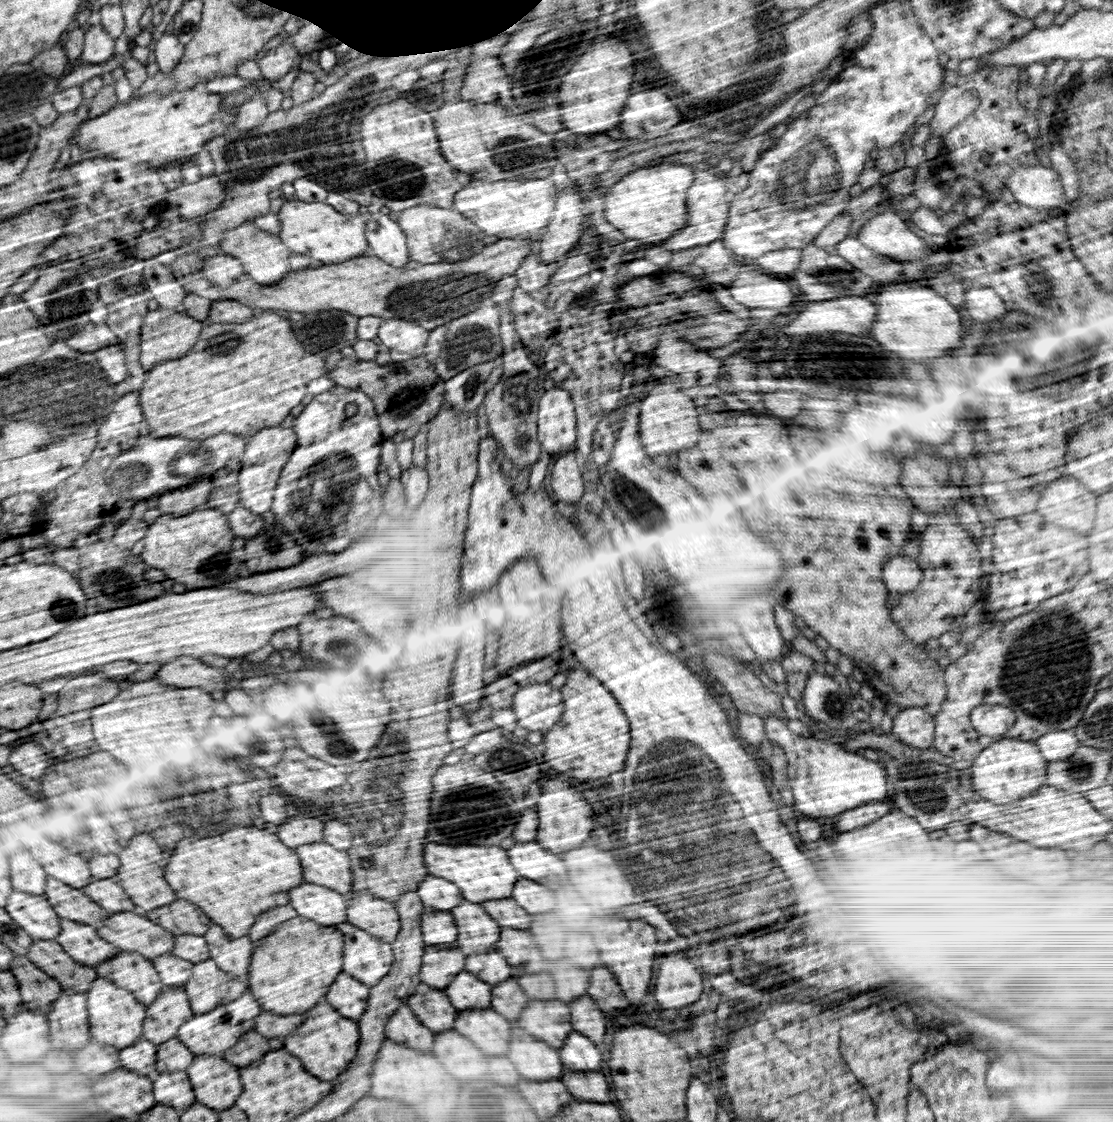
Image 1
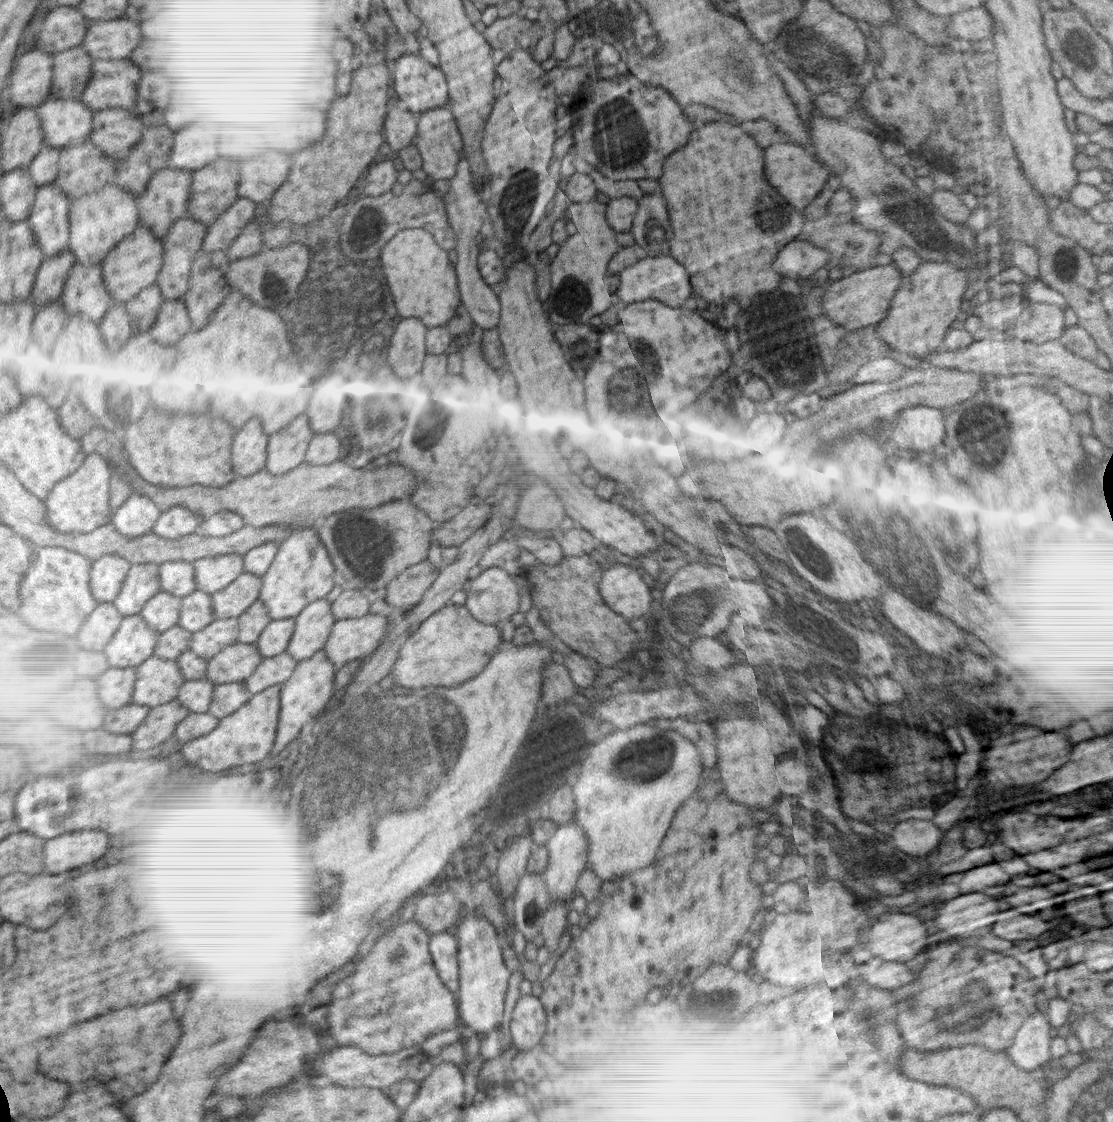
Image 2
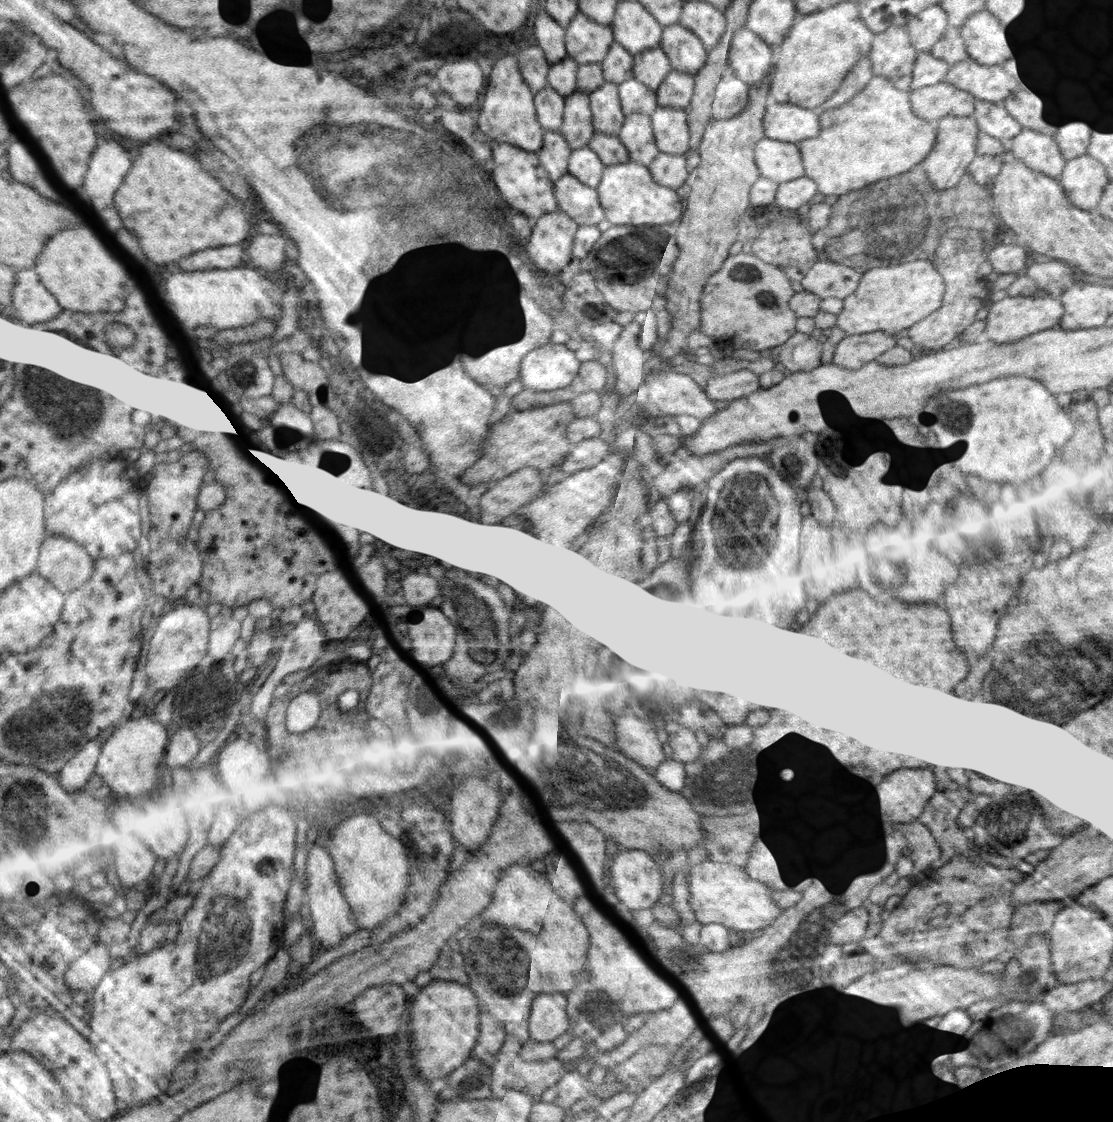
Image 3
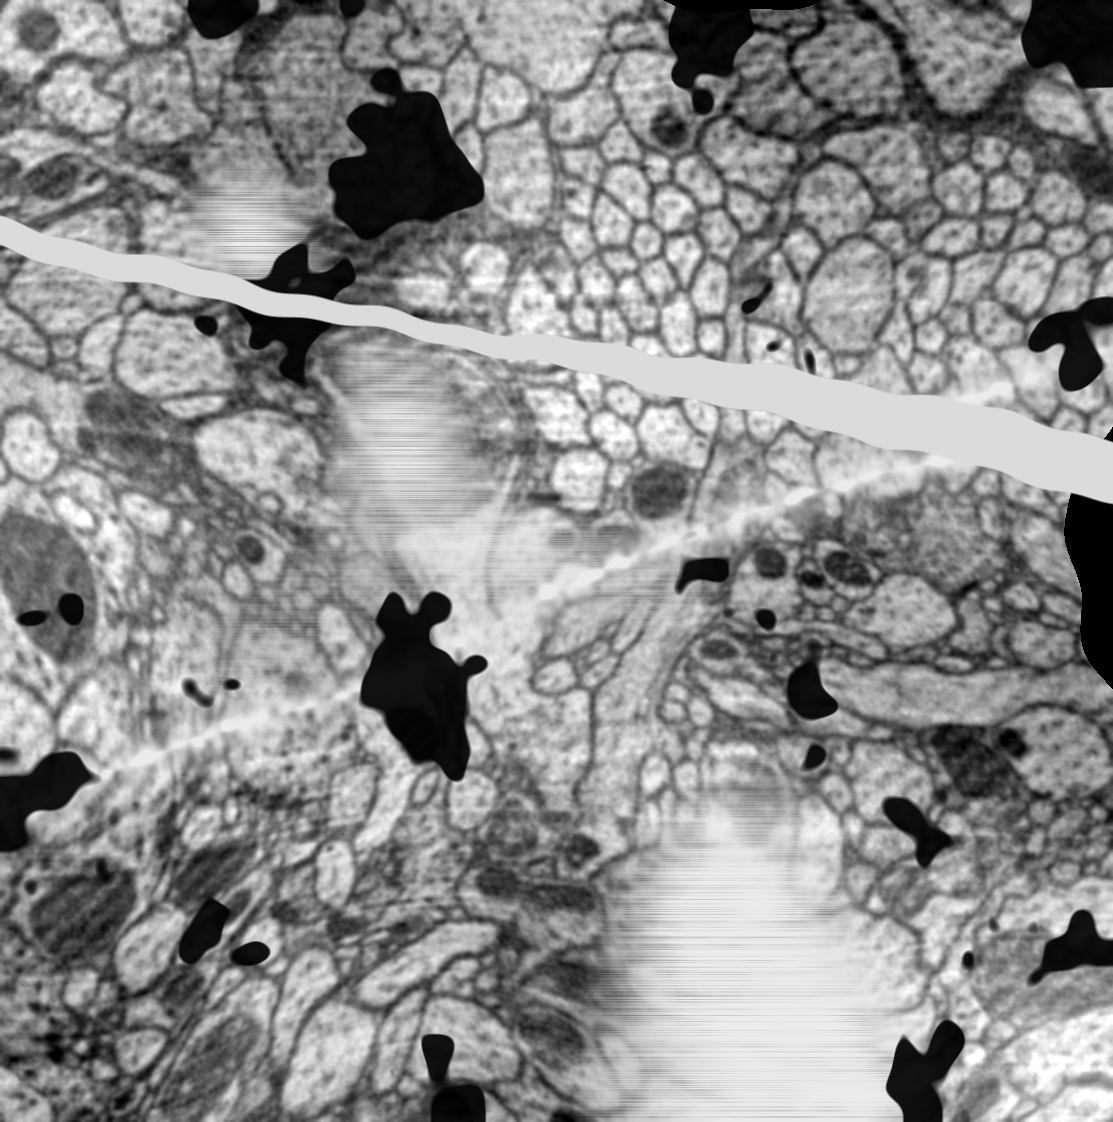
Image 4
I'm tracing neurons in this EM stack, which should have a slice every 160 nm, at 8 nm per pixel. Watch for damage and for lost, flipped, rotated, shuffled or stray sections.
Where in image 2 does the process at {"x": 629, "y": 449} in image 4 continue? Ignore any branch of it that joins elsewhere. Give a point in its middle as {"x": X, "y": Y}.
{"x": 312, "y": 629}

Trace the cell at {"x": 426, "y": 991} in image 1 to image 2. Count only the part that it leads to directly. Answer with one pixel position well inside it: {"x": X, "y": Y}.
{"x": 143, "y": 583}

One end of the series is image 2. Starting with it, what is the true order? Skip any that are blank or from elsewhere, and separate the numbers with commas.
2, 3, 1, 4

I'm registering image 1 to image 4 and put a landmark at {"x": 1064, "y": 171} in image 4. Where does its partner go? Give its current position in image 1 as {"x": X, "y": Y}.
{"x": 116, "y": 1113}

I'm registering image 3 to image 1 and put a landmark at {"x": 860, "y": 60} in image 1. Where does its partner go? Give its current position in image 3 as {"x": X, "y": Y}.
{"x": 175, "y": 1042}

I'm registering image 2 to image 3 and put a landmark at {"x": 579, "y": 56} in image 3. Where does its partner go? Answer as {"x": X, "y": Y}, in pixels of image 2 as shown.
{"x": 180, "y": 681}

